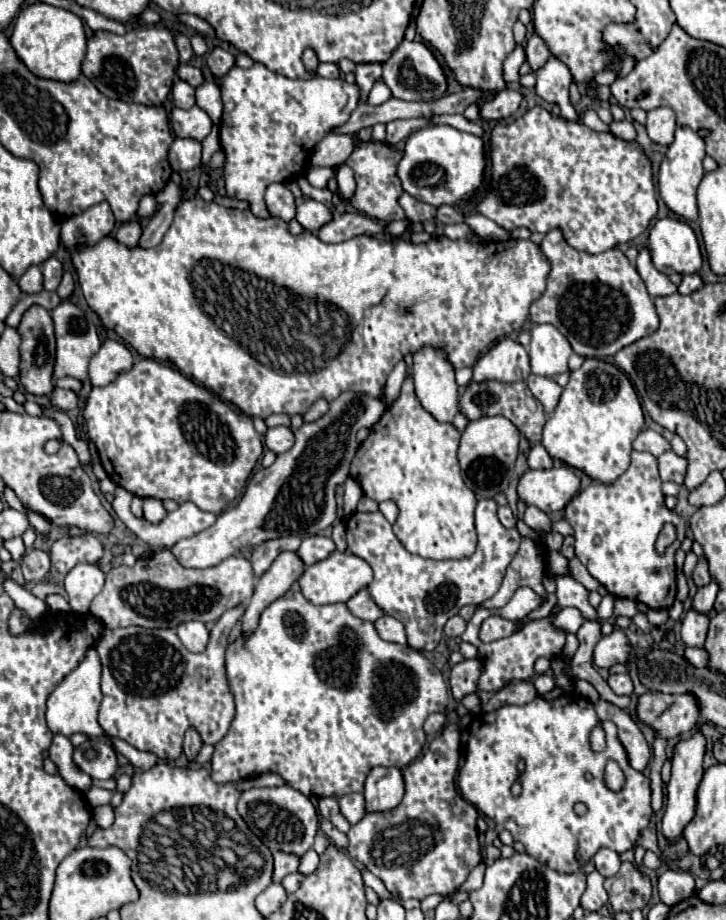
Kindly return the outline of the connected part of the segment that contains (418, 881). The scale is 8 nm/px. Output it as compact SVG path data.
M448 722L430 742L428 752L402 768L406 782L402 802L394 810L366 814L346 834L348 854L402 900L450 894L482 860L476 832L478 810L458 794L454 784L458 762L460 726Z

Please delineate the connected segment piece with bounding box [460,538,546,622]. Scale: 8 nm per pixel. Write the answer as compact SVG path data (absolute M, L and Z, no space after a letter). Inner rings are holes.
M522 538L520 550L514 556L514 560L510 562L500 590L492 598L484 600L480 606L462 608L460 616L468 622L478 608L490 608L490 610L502 608L520 586L530 586L538 596L542 596L542 600L546 600L546 590L542 586L544 574L546 574L544 546L540 542L536 542L536 540L532 540L532 538Z

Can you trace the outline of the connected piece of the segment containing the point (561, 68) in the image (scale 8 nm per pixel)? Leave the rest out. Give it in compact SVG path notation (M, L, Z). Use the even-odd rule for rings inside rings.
M550 56L548 62L536 70L536 92L546 102L560 106L560 116L568 120L578 120L578 114L568 98L568 86L572 82L572 74L564 62L560 62L556 56Z

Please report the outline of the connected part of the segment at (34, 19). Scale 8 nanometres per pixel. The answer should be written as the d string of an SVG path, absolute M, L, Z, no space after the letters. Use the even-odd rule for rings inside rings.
M44 2L26 6L14 22L10 44L16 56L38 78L58 80L68 84L80 76L80 64L84 60L84 50L86 50L86 32L80 16L76 16L70 10L56 8Z

